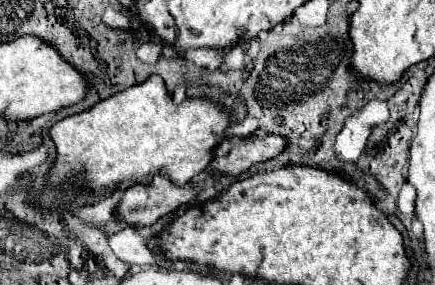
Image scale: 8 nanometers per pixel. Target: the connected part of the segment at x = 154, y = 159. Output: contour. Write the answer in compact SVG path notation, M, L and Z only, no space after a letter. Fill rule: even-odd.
M152 75L142 85L116 93L92 109L70 115L50 127L56 159L44 189L64 195L94 193L102 197L132 185L148 185L156 175L164 175L184 187L208 167L212 147L224 139L228 125L228 113L206 99L186 99L180 107L174 105L162 77Z

